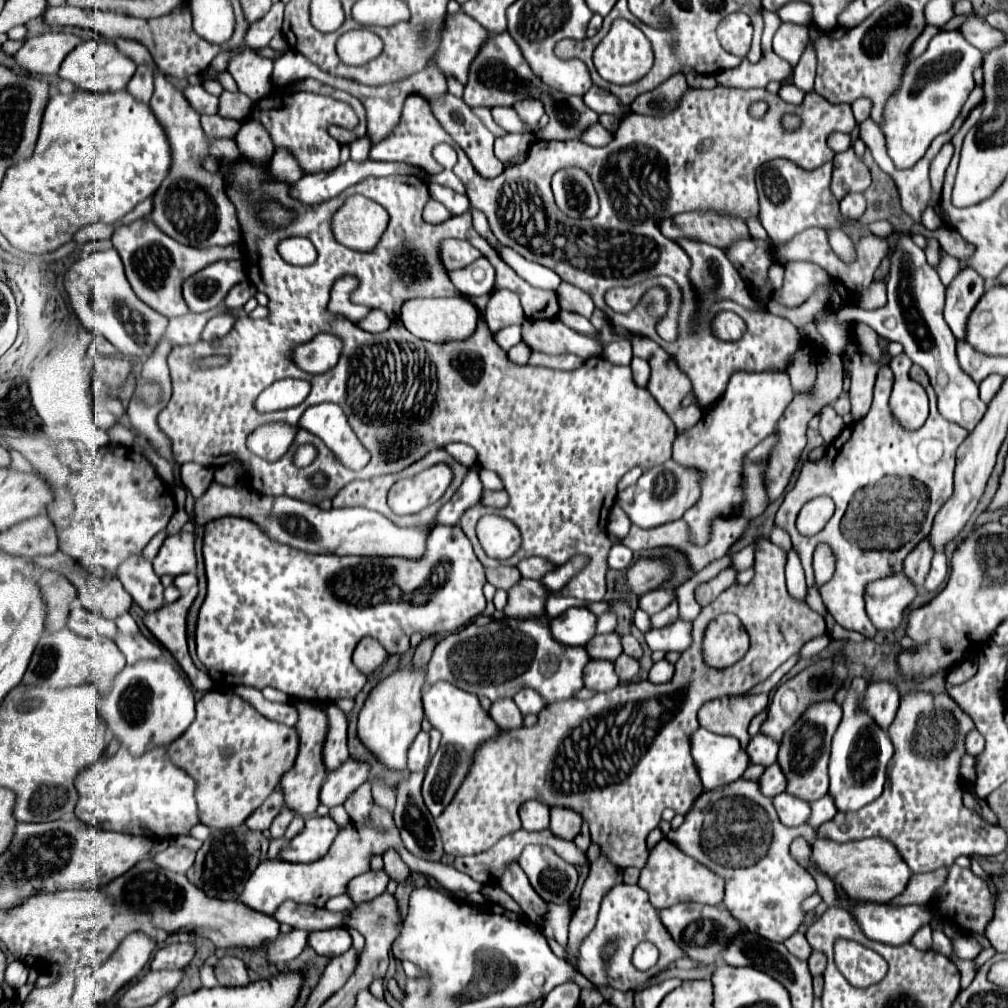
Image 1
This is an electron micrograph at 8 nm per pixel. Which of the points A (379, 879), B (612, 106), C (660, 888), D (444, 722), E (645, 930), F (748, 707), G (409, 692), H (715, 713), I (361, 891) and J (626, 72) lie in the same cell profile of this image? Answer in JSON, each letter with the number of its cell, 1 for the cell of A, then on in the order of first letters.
{"A":1,"B":2,"C":3,"D":4,"E":5,"F":6,"G":7,"H":6,"I":1,"J":8}

